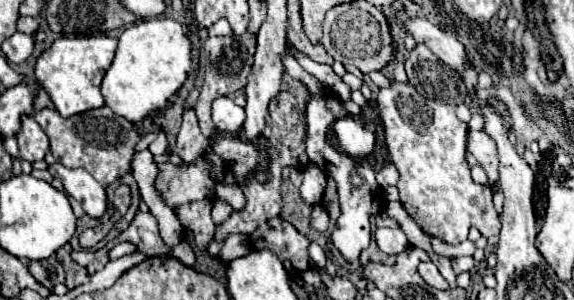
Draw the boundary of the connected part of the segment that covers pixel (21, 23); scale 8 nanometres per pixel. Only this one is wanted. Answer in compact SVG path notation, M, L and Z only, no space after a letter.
M20 16L20 18L18 18L18 30L32 36L32 34L36 34L36 30L38 30L38 22L36 22L34 18L30 18L30 16Z

